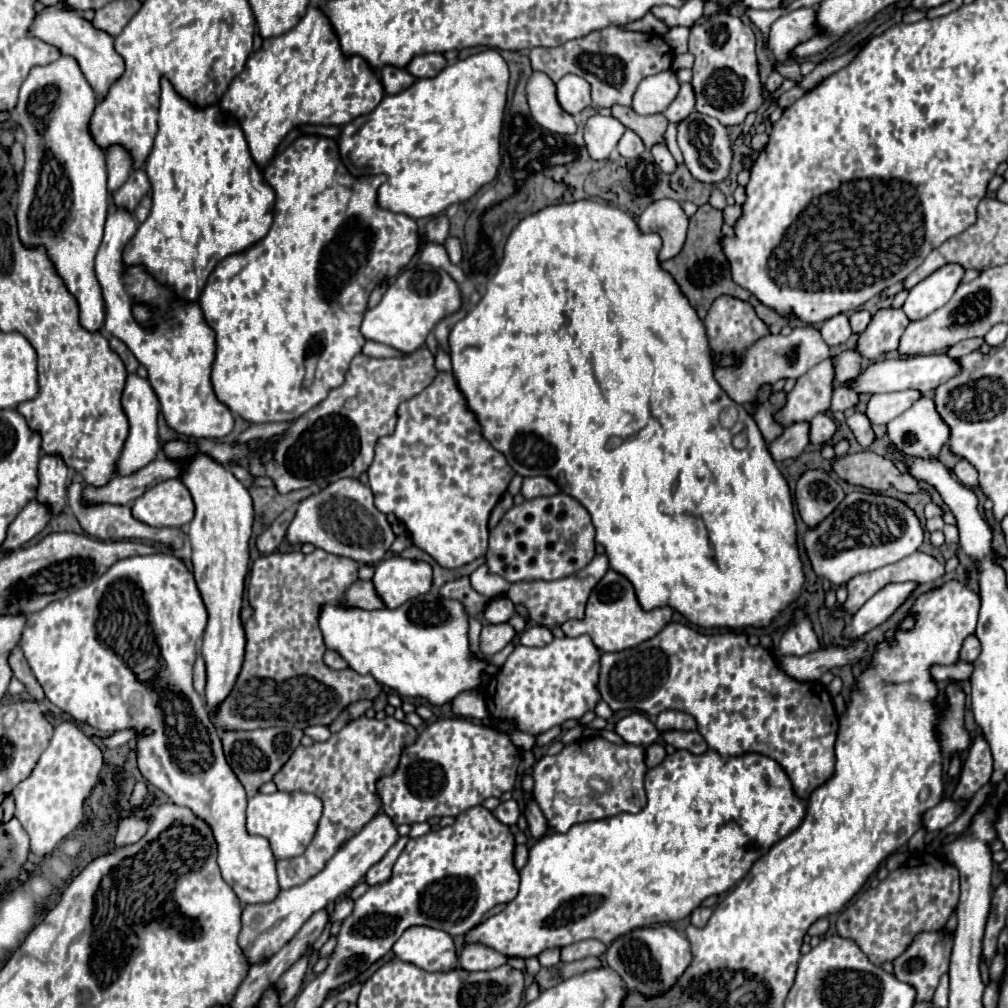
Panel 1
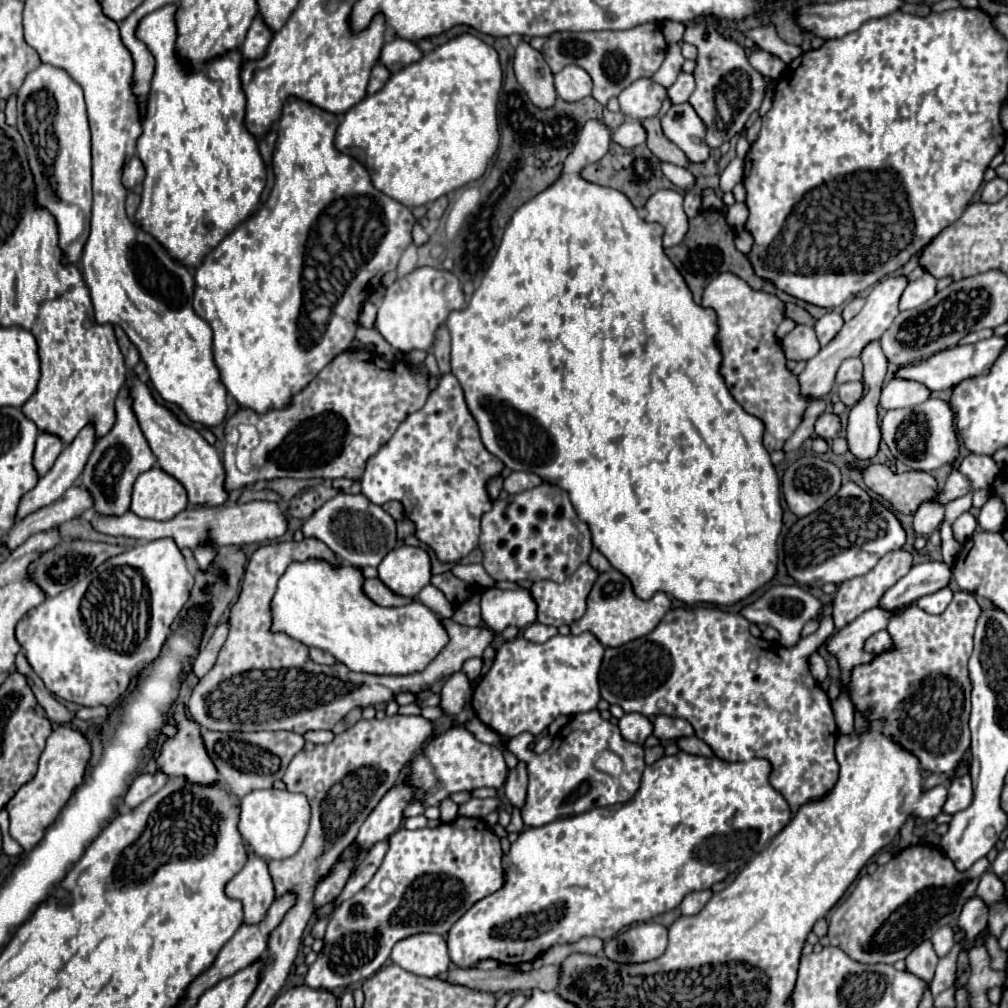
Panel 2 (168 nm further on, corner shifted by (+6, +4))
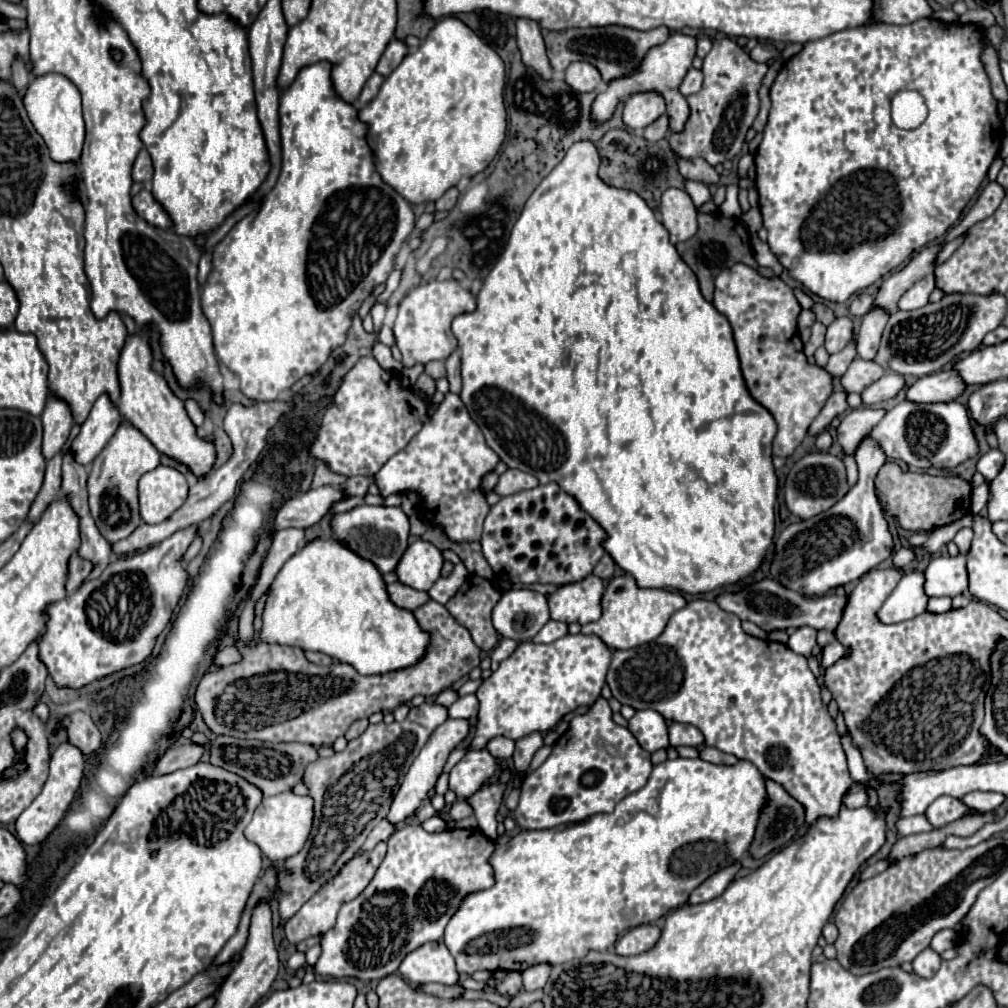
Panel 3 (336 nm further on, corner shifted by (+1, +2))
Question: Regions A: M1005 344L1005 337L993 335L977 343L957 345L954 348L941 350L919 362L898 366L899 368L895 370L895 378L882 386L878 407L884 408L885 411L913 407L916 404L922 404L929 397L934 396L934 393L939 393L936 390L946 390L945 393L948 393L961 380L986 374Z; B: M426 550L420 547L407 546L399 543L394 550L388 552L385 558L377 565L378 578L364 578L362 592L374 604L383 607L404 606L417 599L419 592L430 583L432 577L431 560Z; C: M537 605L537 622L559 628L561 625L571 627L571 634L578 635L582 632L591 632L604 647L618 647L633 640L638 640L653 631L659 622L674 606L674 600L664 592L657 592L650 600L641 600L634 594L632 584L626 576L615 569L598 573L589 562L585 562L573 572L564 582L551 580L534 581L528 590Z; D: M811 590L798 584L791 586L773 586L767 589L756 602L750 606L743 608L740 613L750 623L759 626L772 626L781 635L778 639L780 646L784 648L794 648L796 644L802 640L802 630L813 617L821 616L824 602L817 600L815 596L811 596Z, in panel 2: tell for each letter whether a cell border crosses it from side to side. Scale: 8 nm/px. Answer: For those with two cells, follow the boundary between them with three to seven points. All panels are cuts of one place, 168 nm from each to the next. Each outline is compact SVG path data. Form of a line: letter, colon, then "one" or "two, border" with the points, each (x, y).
A: two, border (895, 378), (920, 382), (933, 393)
B: two, border (377, 578), (396, 595), (402, 595), (411, 599)
C: two, border (598, 573), (587, 594), (585, 611), (570, 625)
D: one

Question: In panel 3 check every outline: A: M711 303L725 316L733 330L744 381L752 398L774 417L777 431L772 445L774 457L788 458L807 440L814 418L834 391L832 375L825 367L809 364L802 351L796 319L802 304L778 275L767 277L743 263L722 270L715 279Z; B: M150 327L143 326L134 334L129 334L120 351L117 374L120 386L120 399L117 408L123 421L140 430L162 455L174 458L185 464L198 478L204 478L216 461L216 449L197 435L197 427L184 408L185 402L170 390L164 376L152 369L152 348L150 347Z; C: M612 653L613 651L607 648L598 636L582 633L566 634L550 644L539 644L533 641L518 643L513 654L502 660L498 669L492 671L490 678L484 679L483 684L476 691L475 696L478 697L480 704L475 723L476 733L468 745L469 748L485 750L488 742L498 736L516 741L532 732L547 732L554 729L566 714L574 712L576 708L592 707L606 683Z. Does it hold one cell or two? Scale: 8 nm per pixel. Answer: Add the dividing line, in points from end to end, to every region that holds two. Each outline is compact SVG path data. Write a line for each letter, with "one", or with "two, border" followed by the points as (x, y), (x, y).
A: one
B: one
C: one

